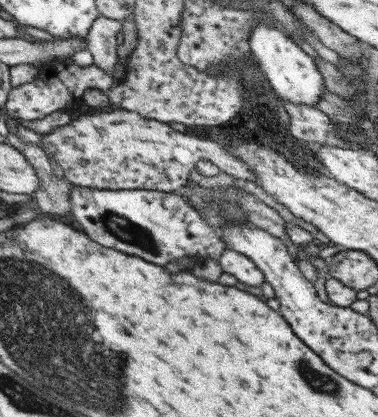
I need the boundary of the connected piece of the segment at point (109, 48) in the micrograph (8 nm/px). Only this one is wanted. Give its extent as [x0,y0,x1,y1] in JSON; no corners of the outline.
[84,16,122,76]

